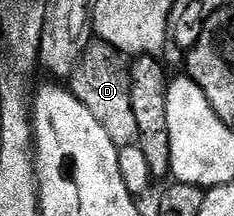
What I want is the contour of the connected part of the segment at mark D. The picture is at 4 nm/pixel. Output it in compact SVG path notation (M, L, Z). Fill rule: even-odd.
M93 41L82 53L78 65L74 69L70 80L70 90L86 109L106 129L110 141L116 147L135 147L140 142L138 137L138 121L134 118L134 108L130 105L130 73L129 60L120 50L111 47L103 41Z

